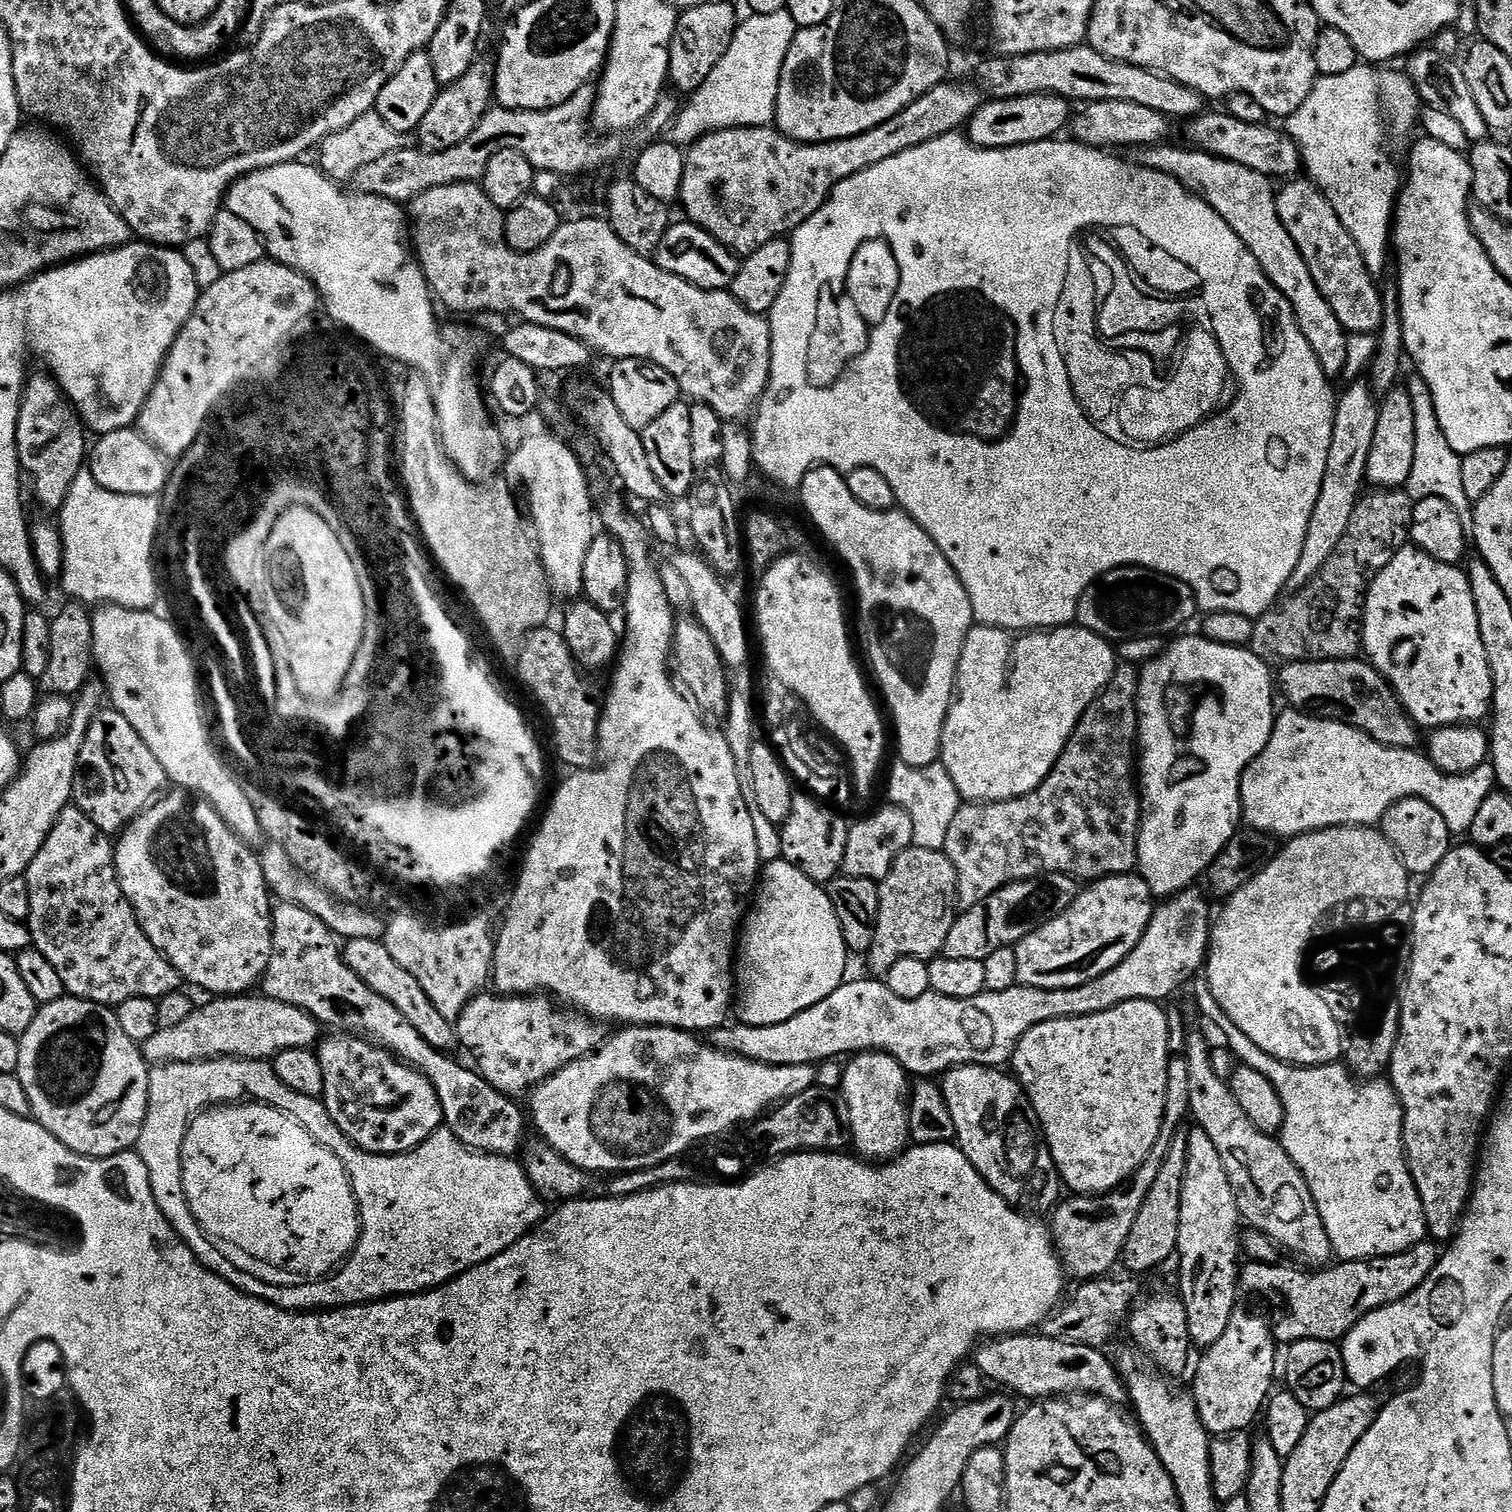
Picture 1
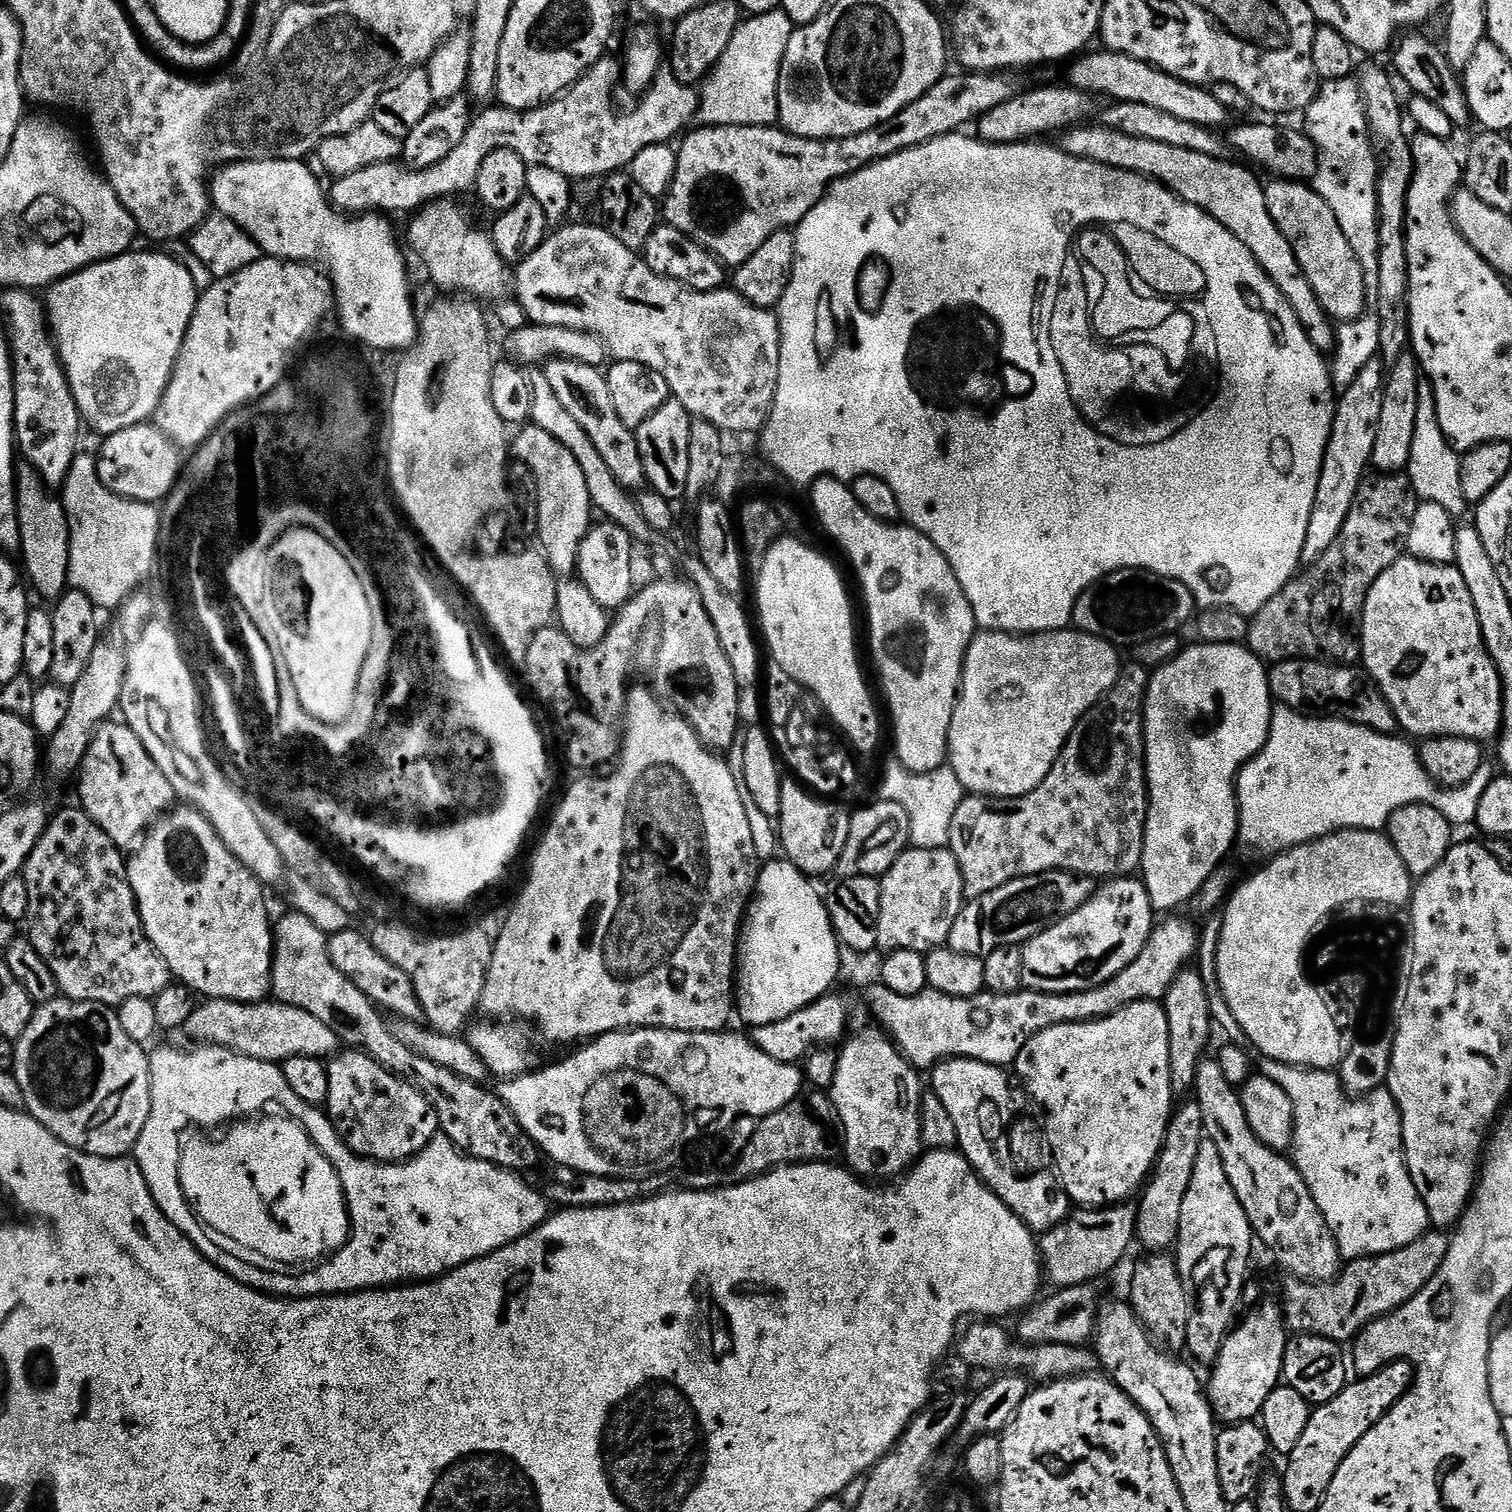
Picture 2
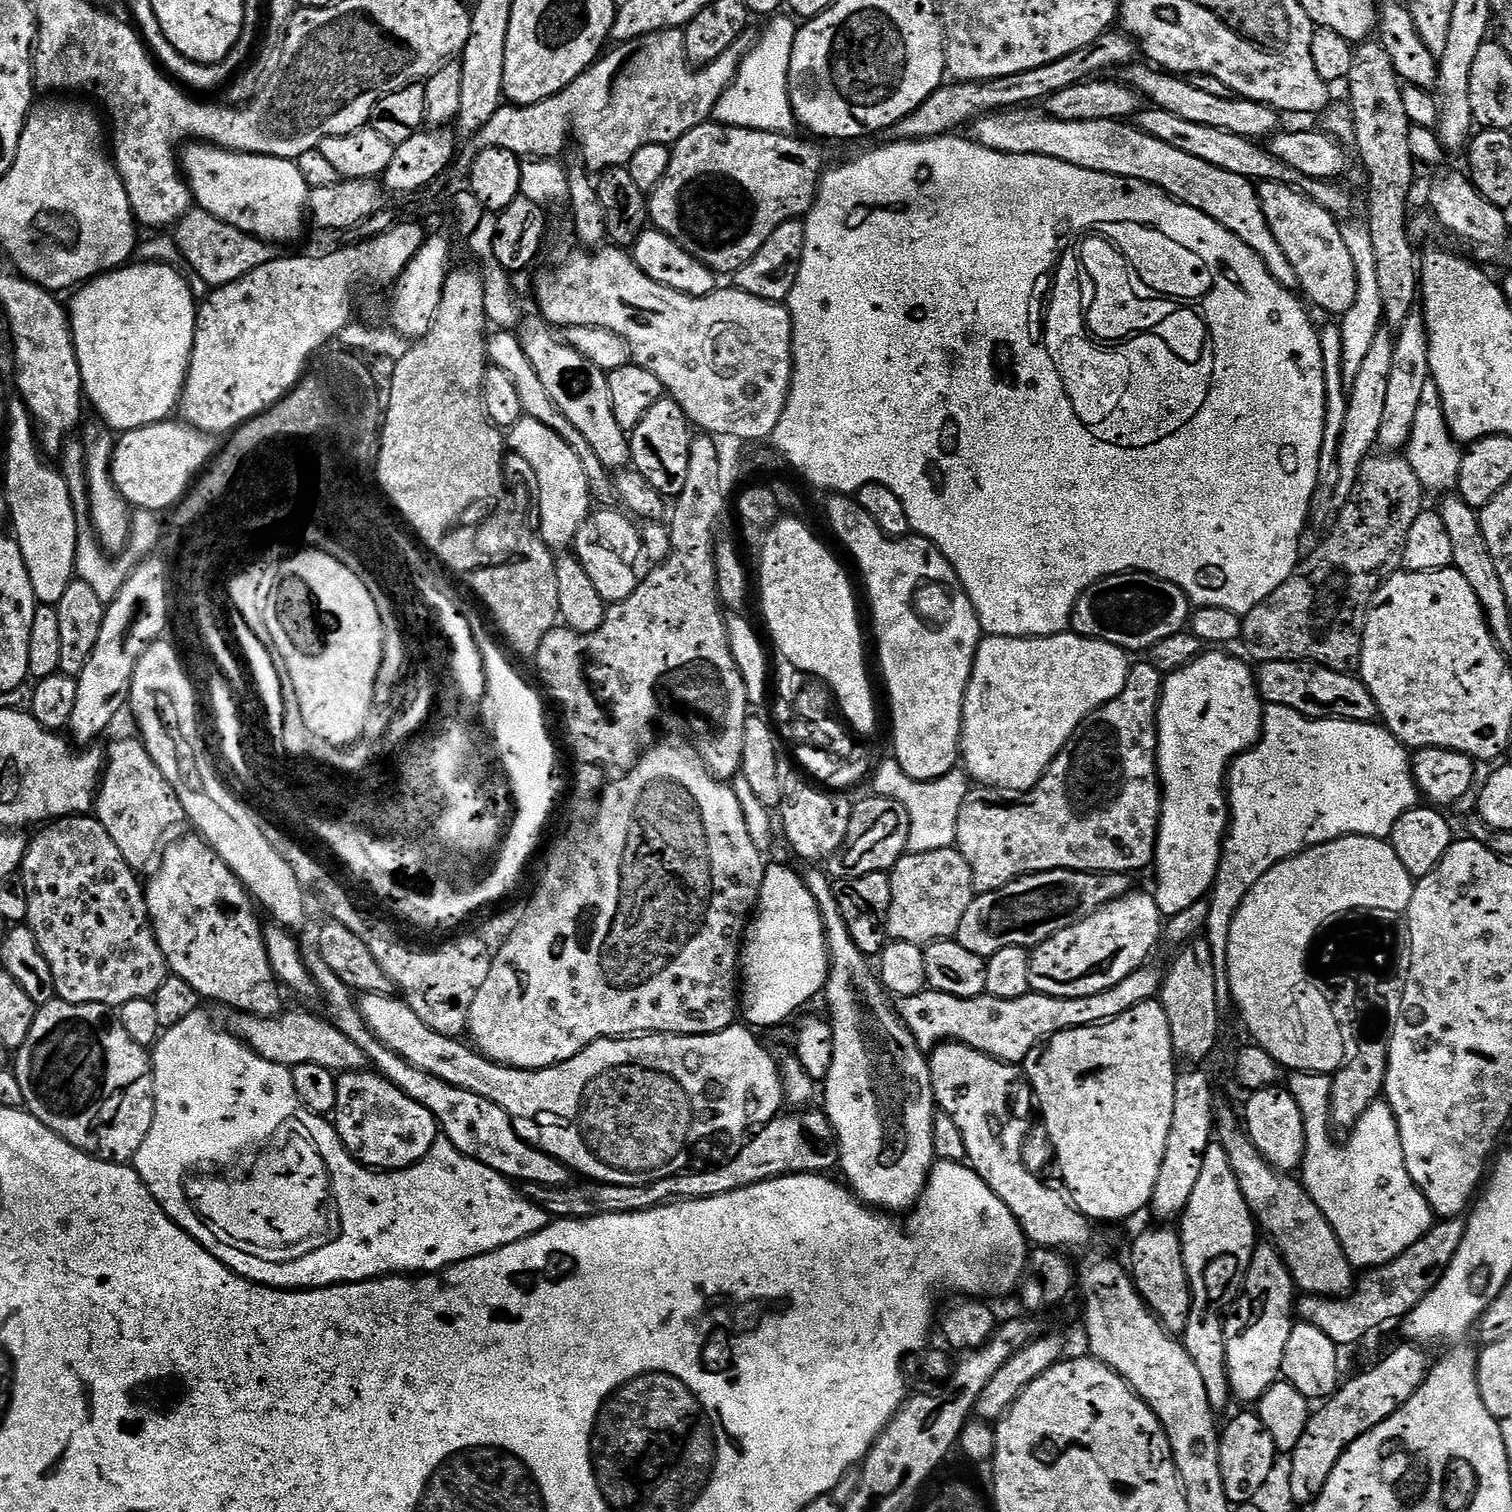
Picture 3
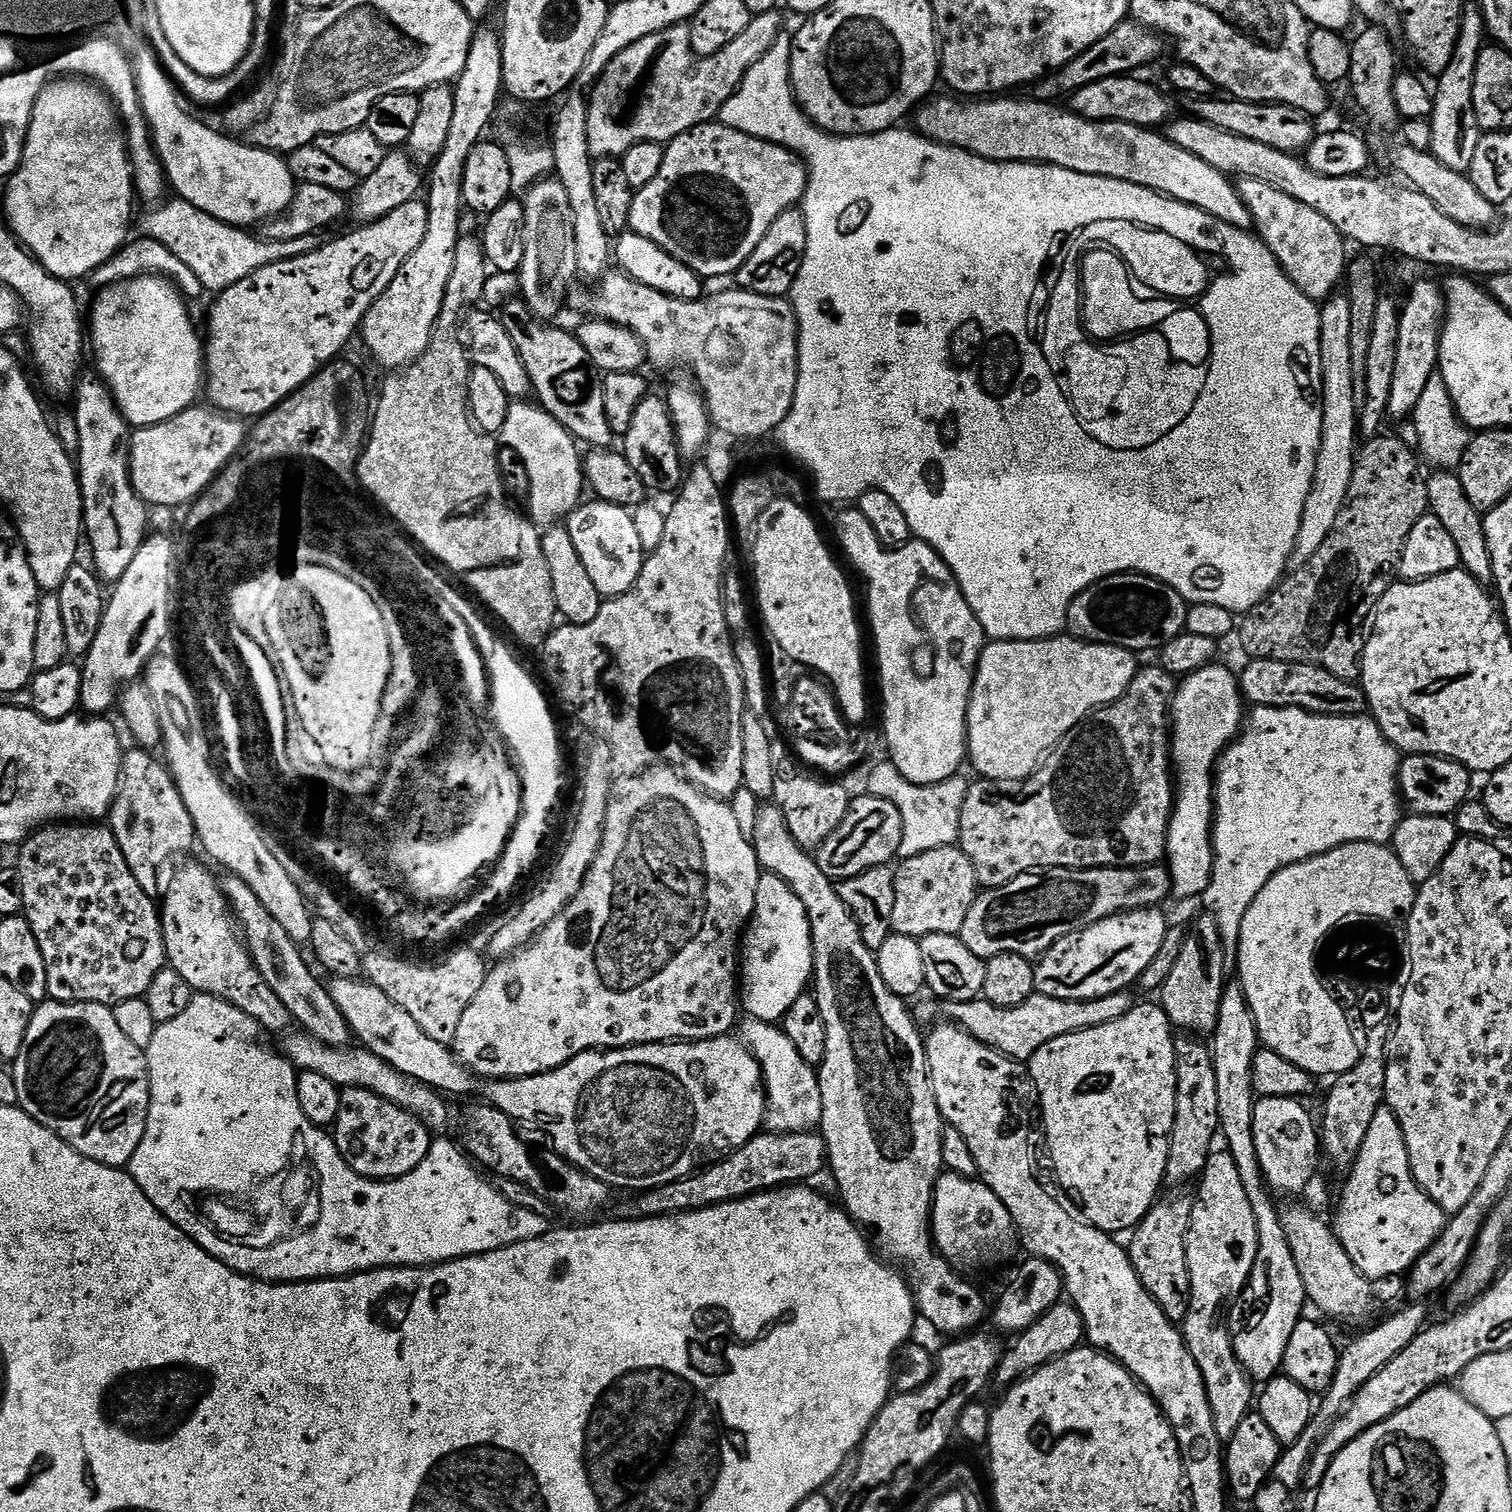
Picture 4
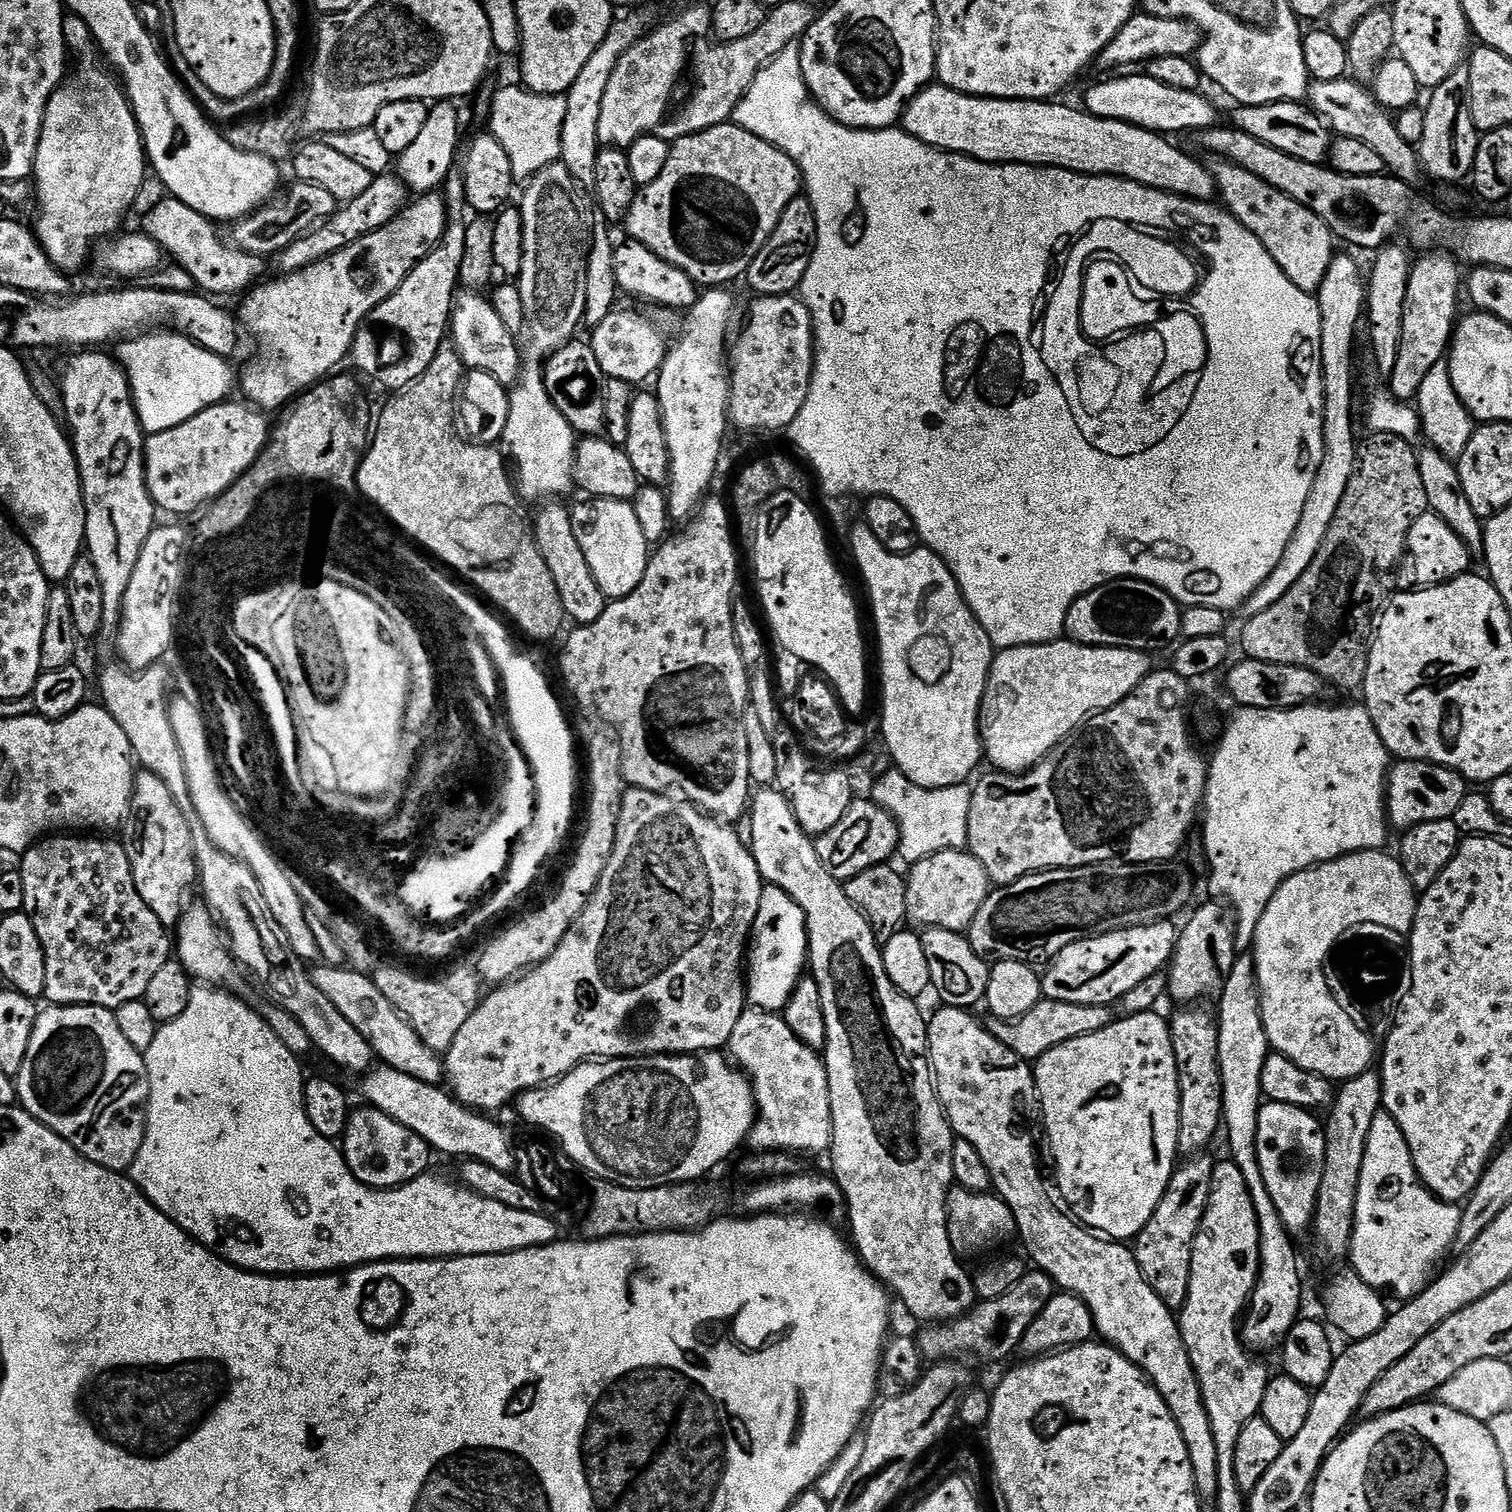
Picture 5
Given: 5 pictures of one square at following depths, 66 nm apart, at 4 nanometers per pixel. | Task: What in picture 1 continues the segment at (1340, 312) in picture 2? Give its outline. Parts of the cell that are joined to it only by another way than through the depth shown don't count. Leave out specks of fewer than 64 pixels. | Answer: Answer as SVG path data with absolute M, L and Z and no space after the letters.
M1292 178L1281 184L1284 185L1279 185L1276 193L1278 218L1282 218L1282 226L1286 226L1290 238L1294 238L1294 246L1298 246L1302 258L1306 258L1314 286L1318 286L1322 298L1330 302L1330 310L1334 310L1345 332L1358 336L1379 333L1384 321L1381 289L1370 270L1366 270L1366 262L1362 262L1354 238L1350 238L1346 226L1338 222L1334 206L1330 206L1324 193L1307 178Z

